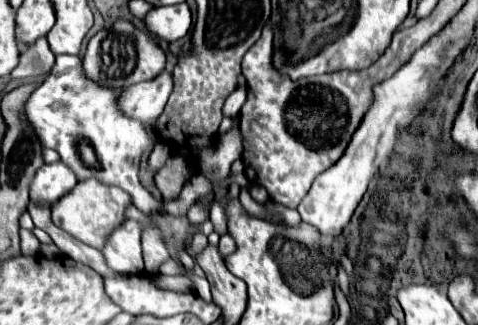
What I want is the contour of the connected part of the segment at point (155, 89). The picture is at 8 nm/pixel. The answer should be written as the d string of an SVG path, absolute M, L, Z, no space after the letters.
M163 71L151 81L143 81L143 83L127 87L119 99L123 113L143 121L155 141L157 141L157 137L153 131L153 123L155 123L155 117L159 117L159 113L163 111L169 95L173 91L173 85L175 85L173 73Z

